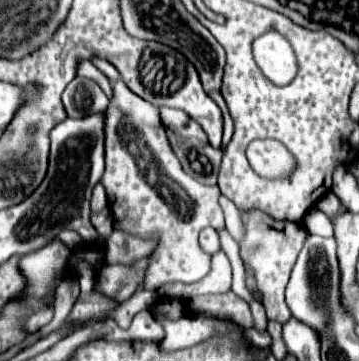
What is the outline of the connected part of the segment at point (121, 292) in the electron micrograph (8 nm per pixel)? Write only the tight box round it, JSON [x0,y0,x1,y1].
[94,258,148,302]

